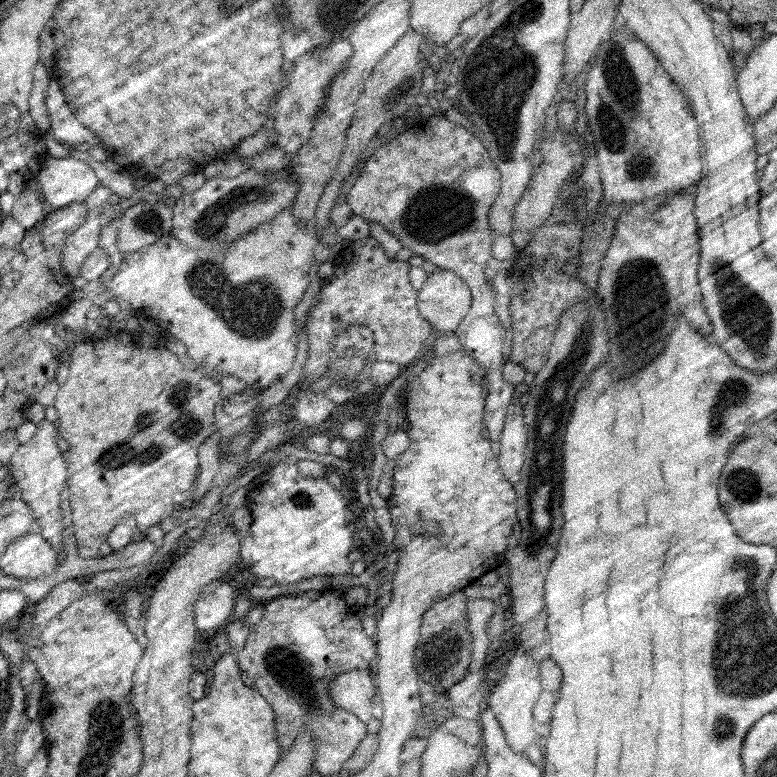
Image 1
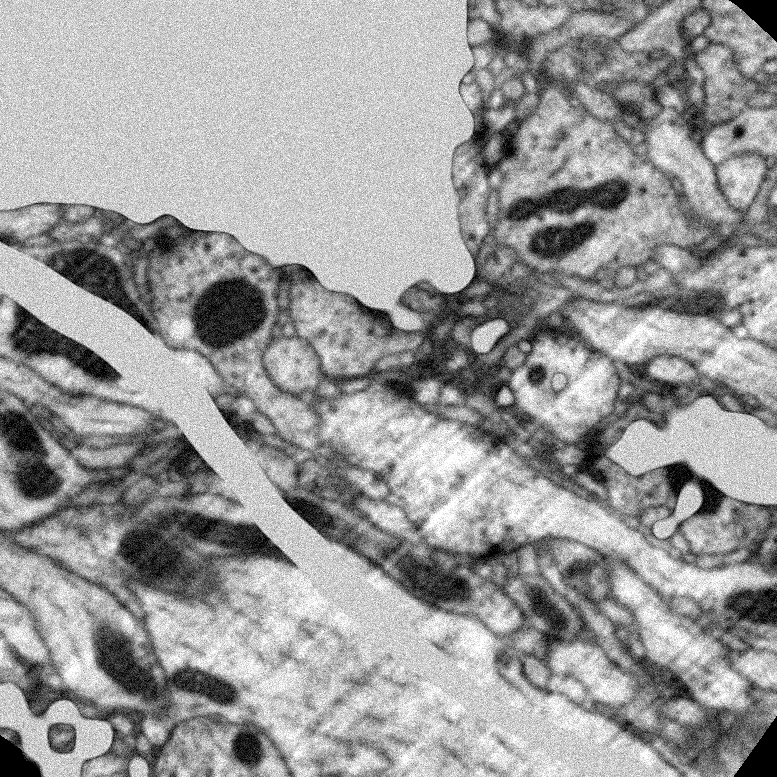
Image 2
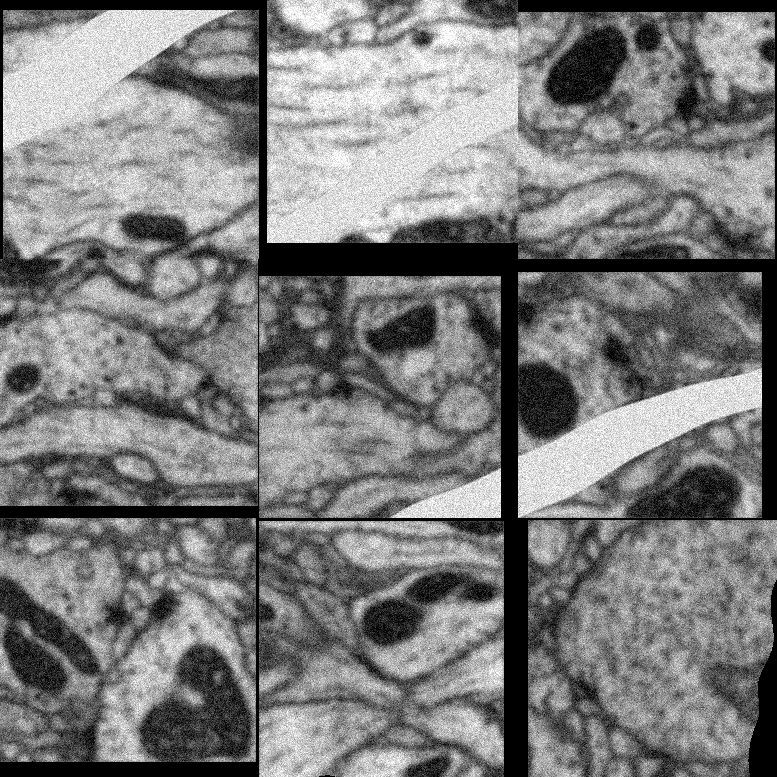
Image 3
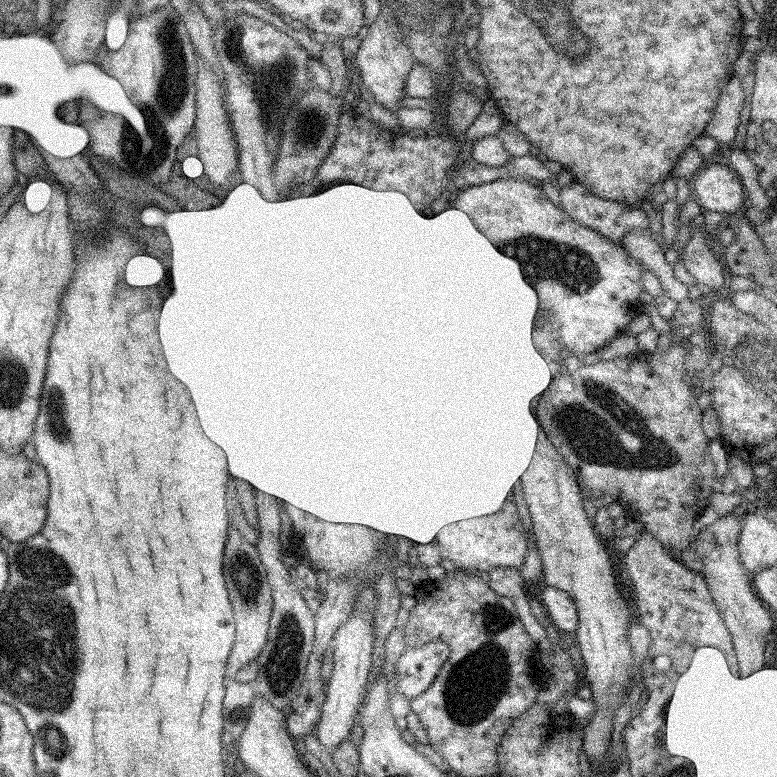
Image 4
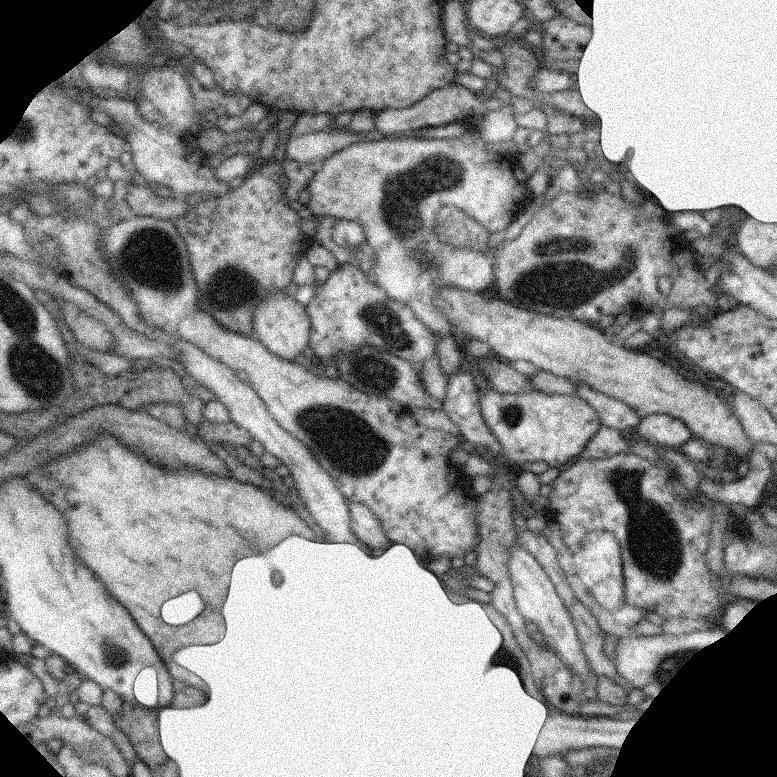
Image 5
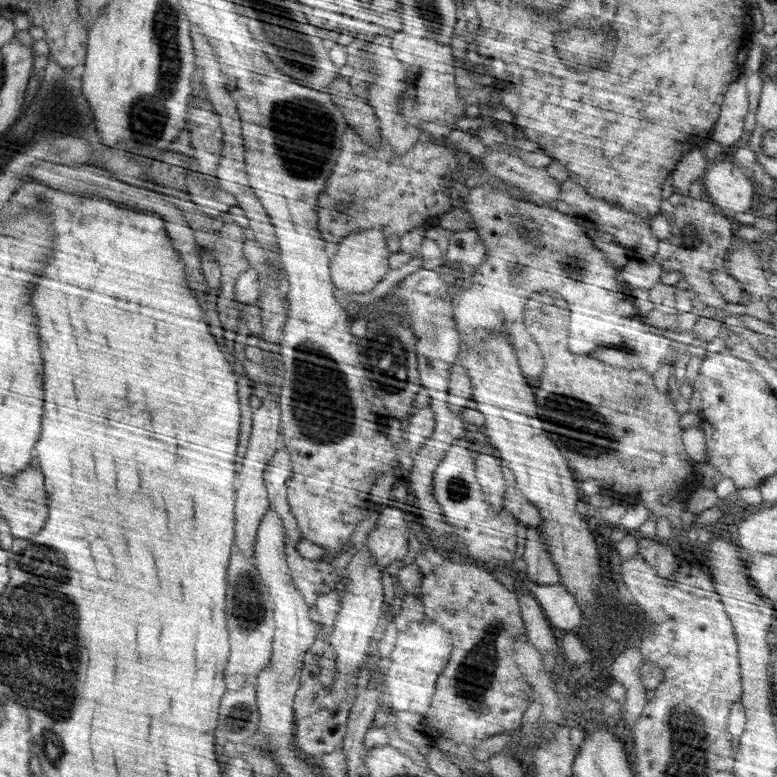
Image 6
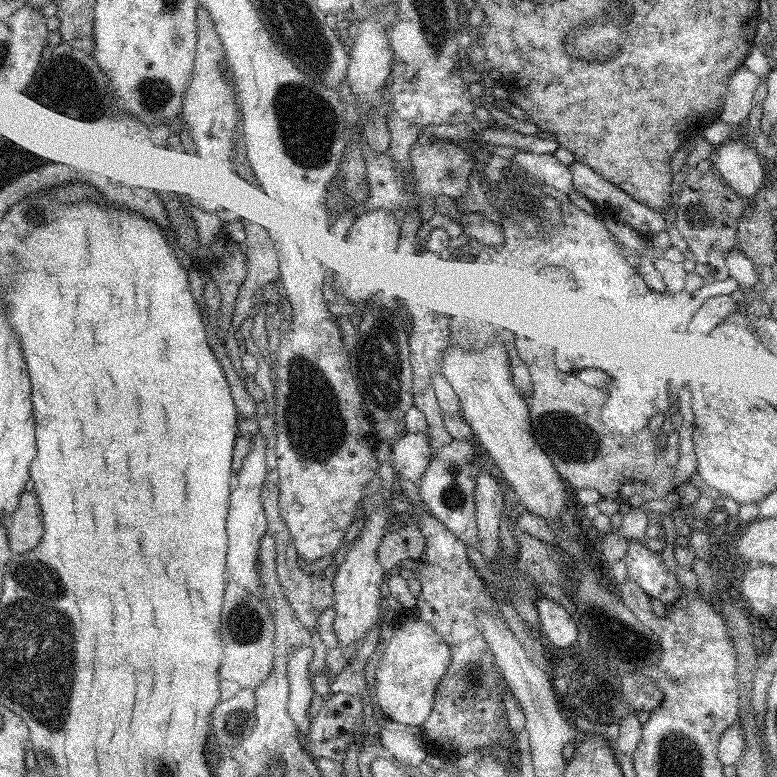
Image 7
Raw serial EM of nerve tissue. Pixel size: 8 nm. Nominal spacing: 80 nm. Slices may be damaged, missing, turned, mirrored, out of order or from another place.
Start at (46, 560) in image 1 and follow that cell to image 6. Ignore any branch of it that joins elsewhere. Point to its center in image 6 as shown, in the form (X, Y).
(772, 532)

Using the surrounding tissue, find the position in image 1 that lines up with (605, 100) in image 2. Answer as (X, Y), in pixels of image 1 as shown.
(46, 396)

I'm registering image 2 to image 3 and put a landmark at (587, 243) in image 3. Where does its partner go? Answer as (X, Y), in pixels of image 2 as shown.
(612, 627)

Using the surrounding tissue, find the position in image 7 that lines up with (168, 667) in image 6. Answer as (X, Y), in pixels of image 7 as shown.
(165, 676)

